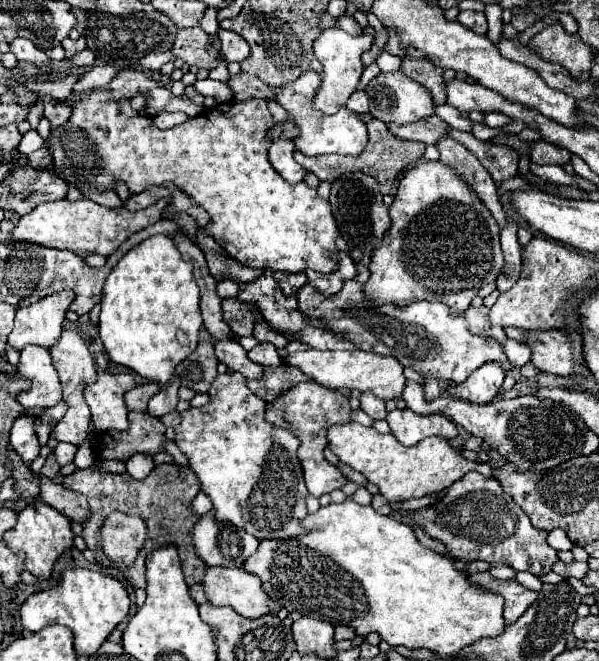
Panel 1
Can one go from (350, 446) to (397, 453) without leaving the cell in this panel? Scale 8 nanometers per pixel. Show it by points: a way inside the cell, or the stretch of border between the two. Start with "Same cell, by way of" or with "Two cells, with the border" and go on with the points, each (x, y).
Same cell, by way of (364, 453)

